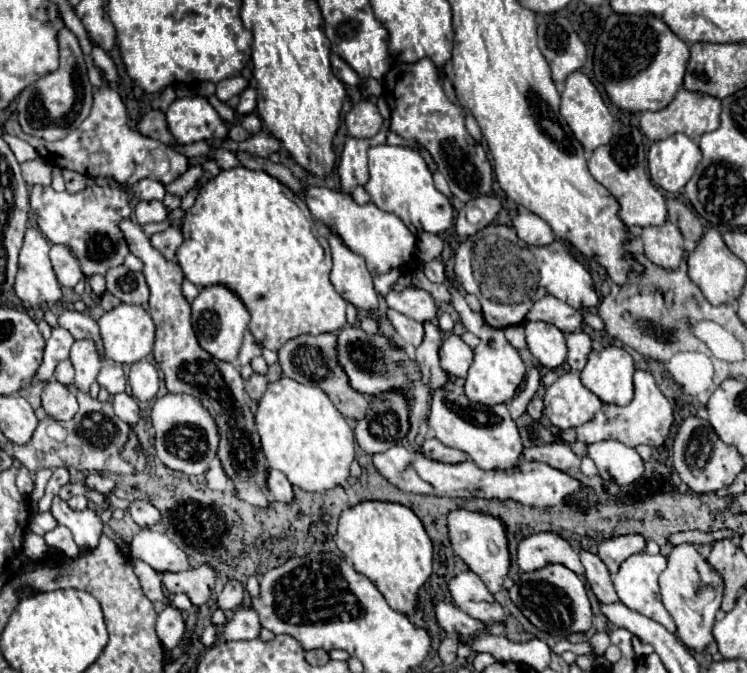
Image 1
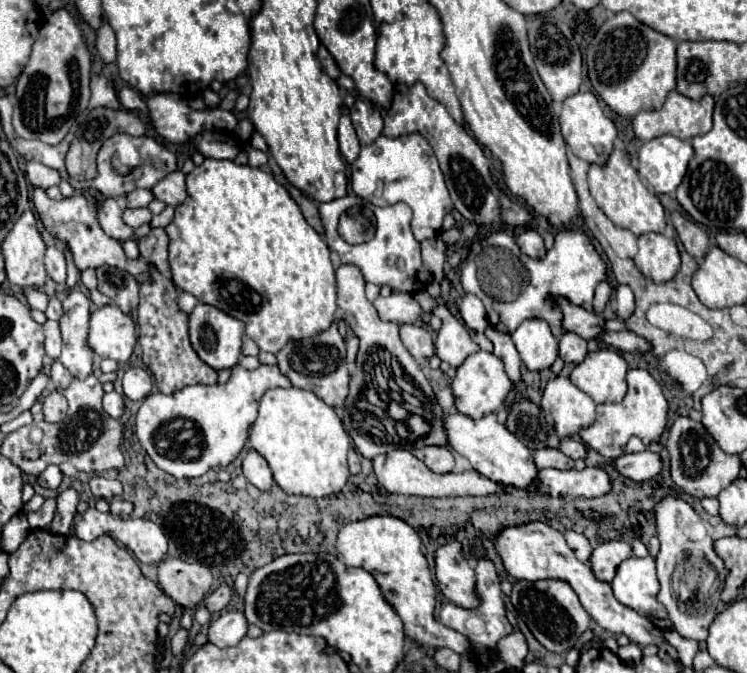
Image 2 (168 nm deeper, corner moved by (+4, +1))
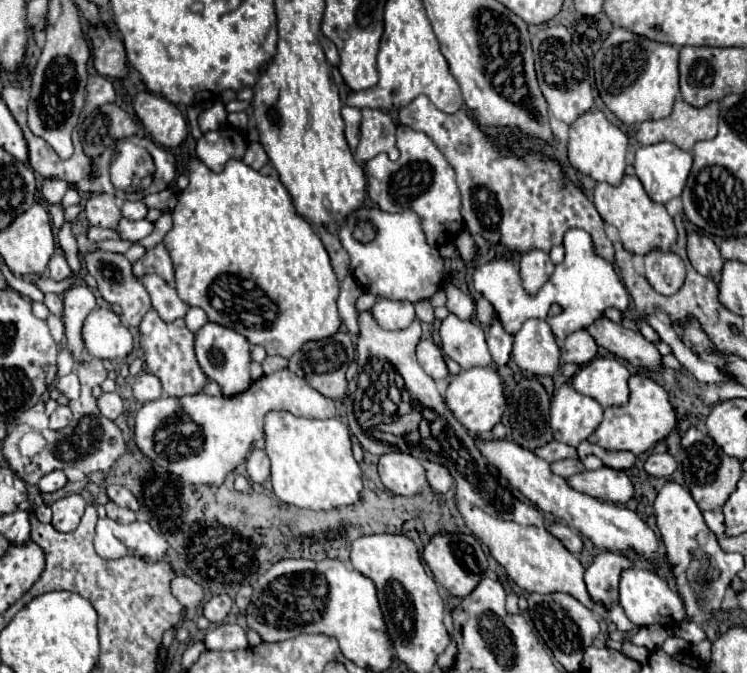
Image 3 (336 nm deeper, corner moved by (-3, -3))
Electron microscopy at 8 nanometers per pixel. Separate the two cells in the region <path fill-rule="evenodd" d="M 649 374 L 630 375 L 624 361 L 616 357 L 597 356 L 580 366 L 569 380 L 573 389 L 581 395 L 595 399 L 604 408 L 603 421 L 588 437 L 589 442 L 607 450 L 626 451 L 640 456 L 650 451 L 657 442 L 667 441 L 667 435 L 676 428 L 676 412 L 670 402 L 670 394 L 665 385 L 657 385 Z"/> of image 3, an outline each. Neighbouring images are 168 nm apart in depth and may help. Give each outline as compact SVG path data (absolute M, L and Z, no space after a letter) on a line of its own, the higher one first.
M597 356L580 366L569 382L577 393L591 397L601 407L607 408L627 403L630 376L624 361Z
M649 374L632 375L628 380L629 400L626 404L604 408L603 421L595 432L588 437L589 442L607 450L626 451L640 456L650 451L657 442L667 441L667 435L676 428L676 412L670 402L670 394L665 385L657 385Z

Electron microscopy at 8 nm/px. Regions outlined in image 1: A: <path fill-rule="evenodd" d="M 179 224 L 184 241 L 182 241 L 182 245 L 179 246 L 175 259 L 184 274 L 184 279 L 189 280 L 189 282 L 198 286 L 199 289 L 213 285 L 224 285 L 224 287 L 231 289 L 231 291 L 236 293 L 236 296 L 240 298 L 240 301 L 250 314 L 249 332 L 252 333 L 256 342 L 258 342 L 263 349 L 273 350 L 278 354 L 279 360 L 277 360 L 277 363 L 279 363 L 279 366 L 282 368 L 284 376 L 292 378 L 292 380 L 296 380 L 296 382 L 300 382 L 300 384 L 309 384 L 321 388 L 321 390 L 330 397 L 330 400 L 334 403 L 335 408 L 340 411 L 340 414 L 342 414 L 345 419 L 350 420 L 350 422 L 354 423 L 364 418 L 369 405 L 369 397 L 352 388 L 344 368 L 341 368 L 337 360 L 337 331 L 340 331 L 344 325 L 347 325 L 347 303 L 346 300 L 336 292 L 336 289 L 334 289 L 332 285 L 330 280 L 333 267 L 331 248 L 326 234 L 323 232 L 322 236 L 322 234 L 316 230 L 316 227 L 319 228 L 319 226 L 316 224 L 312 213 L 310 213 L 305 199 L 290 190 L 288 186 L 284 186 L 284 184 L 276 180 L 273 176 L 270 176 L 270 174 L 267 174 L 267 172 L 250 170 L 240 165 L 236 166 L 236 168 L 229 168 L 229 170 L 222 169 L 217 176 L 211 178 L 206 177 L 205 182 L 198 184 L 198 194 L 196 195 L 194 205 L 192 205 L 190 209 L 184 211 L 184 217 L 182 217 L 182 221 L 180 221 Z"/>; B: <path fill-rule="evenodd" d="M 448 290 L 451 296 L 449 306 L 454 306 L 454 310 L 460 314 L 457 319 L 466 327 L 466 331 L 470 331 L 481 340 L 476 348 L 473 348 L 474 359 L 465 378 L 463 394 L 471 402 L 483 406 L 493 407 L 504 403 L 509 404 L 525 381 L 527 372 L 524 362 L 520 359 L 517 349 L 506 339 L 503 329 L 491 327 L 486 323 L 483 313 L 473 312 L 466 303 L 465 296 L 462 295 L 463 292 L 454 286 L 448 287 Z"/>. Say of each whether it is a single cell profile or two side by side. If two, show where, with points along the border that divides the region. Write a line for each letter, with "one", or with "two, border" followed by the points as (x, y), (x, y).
A: two, border (336, 333), (300, 334), (290, 339), (277, 353)
B: one

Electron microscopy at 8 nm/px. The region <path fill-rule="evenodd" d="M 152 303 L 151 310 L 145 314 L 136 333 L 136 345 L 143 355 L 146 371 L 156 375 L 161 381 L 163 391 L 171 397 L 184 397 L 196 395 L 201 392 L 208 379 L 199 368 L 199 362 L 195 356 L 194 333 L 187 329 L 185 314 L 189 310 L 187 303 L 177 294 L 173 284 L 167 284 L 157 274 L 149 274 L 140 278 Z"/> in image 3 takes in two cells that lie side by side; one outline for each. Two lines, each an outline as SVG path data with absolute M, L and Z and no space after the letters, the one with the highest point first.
M157 274L145 275L140 280L150 295L152 309L155 309L159 318L172 323L185 317L190 307L179 297L173 284L167 284Z
M152 309L145 314L136 333L136 345L143 355L146 371L156 375L161 381L163 391L171 397L184 397L185 395L196 395L201 392L208 379L199 368L199 362L195 356L194 333L187 329L184 318L177 319L172 323L164 322Z

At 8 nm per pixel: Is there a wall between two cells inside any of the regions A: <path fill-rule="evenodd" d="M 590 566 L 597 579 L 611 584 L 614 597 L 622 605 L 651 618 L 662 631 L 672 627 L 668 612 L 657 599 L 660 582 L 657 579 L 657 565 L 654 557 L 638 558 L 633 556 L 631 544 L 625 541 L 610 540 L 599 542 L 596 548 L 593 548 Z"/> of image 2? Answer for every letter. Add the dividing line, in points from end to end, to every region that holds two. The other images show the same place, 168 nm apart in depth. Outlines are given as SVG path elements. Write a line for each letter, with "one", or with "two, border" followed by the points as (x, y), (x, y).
A: two, border (632, 556), (628, 556), (617, 567), (611, 583)

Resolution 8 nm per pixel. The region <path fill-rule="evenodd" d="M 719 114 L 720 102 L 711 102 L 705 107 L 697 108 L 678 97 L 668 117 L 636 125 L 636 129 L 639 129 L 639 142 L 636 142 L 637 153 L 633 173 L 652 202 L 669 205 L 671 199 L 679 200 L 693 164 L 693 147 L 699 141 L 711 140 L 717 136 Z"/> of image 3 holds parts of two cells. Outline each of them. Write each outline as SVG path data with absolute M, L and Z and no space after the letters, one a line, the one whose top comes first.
M678 97L668 117L659 120L645 121L636 125L637 145L647 146L659 142L674 143L683 151L692 152L695 143L703 140L711 140L717 136L720 114L720 102L711 102L705 107L697 108L686 103Z
M659 142L647 146L637 145L636 148L633 173L645 188L649 199L655 203L662 203L662 205L669 205L671 199L679 200L693 164L692 152L683 151L674 143L669 142Z

